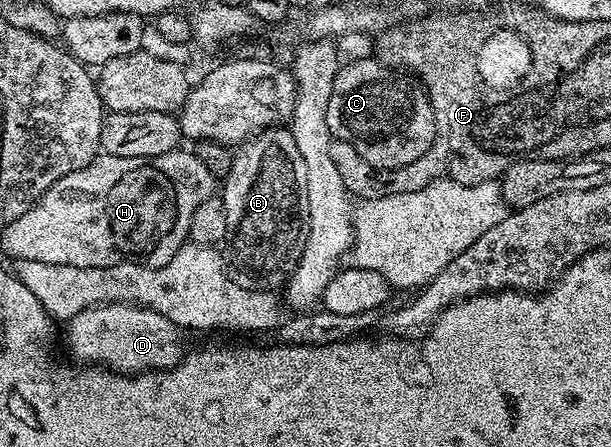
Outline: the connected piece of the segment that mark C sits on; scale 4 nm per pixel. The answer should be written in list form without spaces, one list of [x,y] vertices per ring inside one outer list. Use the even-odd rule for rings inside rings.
[[[368,56],[356,62],[340,65],[333,80],[333,96],[329,96],[329,132],[332,139],[348,142],[374,170],[396,170],[405,164],[413,164],[429,148],[435,139],[435,113],[427,91],[418,81],[402,78],[402,73],[383,65],[378,58]]]

